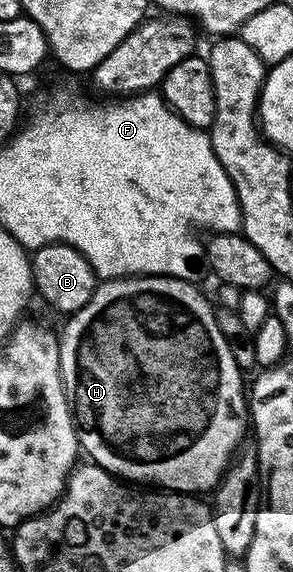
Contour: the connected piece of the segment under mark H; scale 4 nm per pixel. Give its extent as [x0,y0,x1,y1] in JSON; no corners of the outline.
[59,276,250,492]

